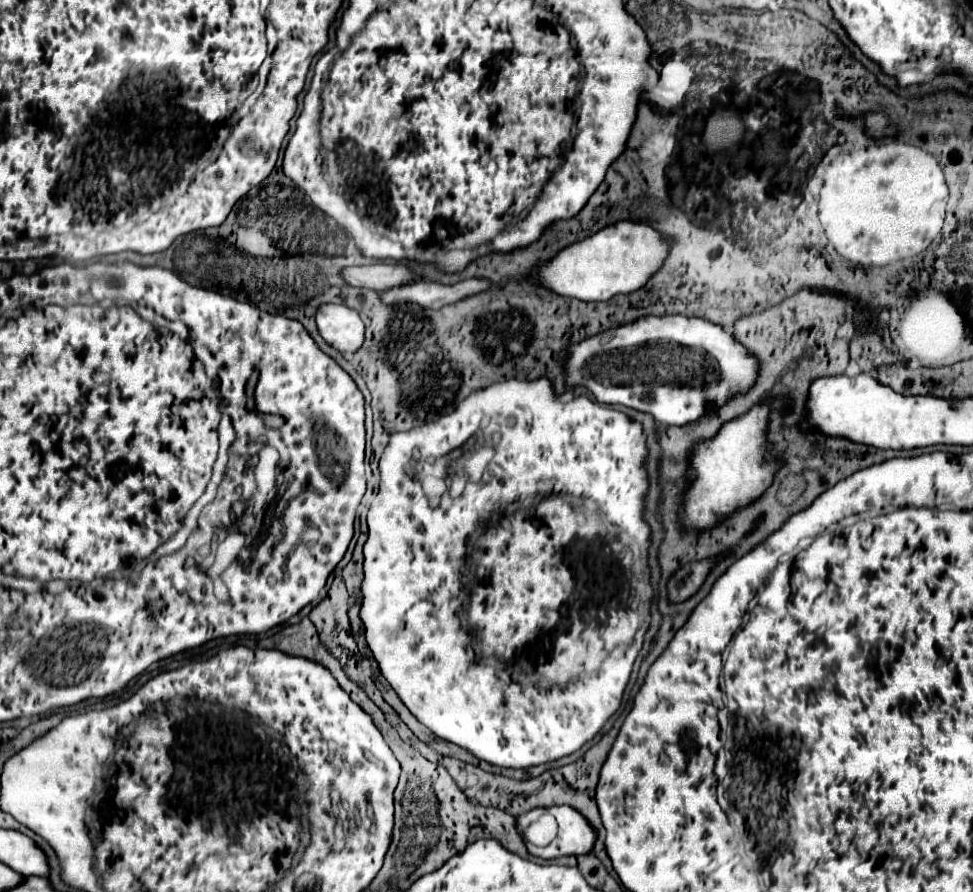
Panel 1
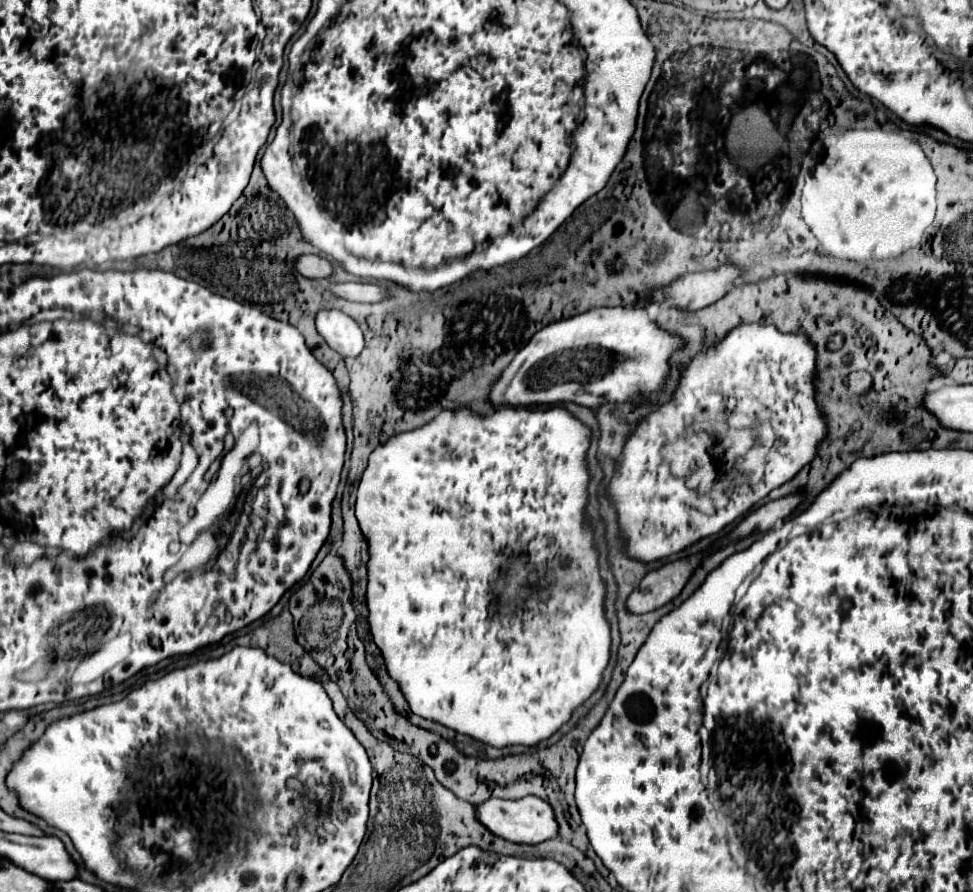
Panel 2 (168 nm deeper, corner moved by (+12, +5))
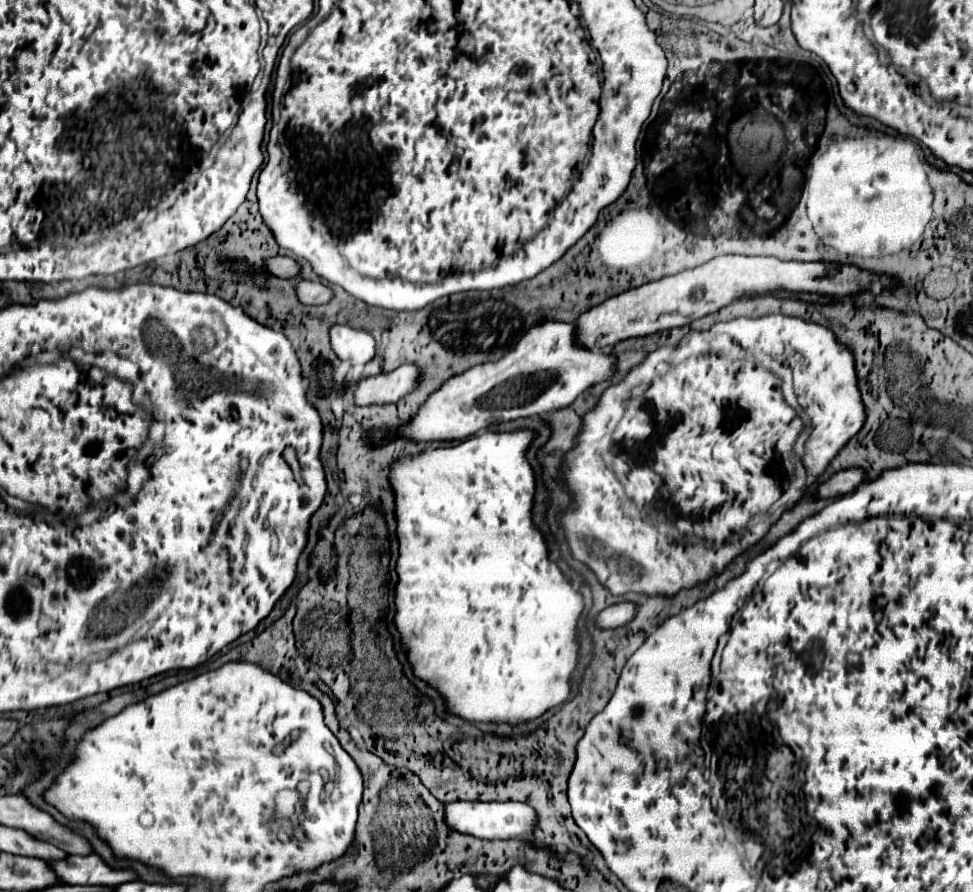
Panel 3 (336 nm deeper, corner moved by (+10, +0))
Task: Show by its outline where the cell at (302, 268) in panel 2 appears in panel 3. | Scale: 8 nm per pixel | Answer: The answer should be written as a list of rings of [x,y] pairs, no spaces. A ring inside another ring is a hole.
[[[286,256],[270,258],[266,268],[268,268],[268,272],[272,272],[274,276],[280,276],[280,278],[298,278],[300,276],[300,264]]]

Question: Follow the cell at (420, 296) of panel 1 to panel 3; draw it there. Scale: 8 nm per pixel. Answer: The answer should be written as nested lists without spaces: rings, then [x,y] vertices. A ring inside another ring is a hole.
[[[300,280],[298,298],[304,304],[328,304],[334,298],[334,290],[324,286],[324,284],[320,284],[320,282]]]

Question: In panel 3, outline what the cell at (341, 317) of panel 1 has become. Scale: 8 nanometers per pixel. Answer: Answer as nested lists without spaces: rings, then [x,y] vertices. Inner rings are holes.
[[[334,324],[330,328],[330,346],[340,360],[352,366],[364,366],[374,356],[374,338],[366,330],[346,324]]]

